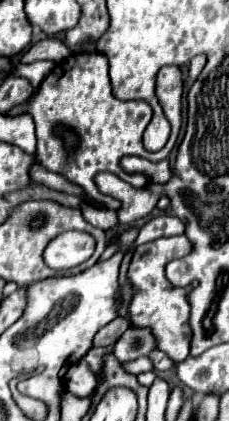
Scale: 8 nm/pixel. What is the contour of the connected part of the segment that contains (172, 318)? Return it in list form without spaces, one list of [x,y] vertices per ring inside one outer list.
[[[185,236],[157,238],[133,254],[133,260],[129,266],[129,276],[127,276],[135,290],[135,294],[131,296],[131,302],[127,306],[129,326],[131,328],[149,328],[155,336],[157,348],[163,350],[175,364],[179,364],[187,358],[187,346],[191,340],[189,302],[187,302],[187,290],[171,286],[171,282],[165,276],[165,266],[171,260],[185,256],[189,250],[191,250],[191,242]]]

